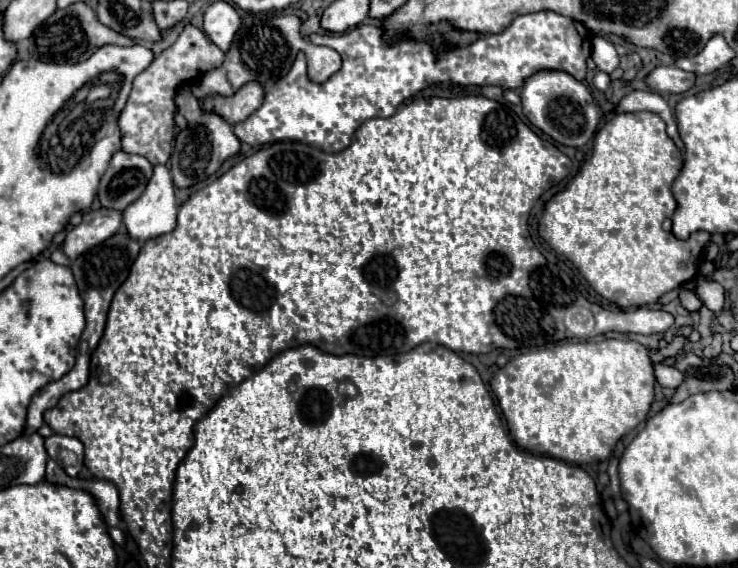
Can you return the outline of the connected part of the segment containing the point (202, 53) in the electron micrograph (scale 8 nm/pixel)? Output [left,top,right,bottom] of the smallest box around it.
[119,23,225,165]

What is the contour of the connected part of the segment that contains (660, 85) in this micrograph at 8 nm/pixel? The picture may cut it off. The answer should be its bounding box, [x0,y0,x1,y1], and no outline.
[647,65,697,93]

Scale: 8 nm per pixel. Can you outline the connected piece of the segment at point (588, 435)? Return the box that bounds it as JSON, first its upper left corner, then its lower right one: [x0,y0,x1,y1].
[491,339,655,465]

